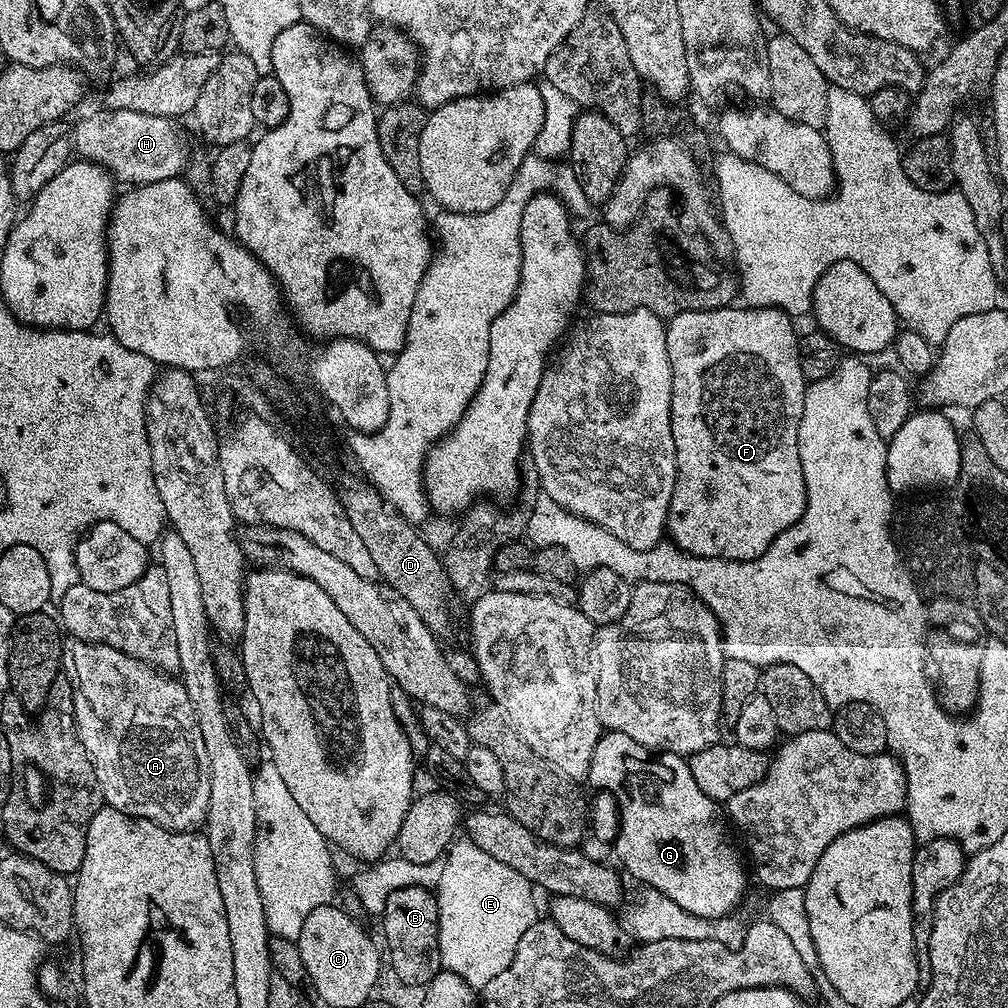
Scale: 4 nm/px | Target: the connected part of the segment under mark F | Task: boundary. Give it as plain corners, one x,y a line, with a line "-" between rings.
747,306
715,308
705,312
683,312
671,317
666,324
666,350
670,354
672,371
672,433
676,447
676,481
674,494
668,507
666,536
683,552
706,558
723,560
753,560
790,526
802,518
808,505
806,478
802,474
802,458
798,458
798,426
802,422
804,389
806,381
802,374
799,339
792,340
793,317
777,308
750,308

